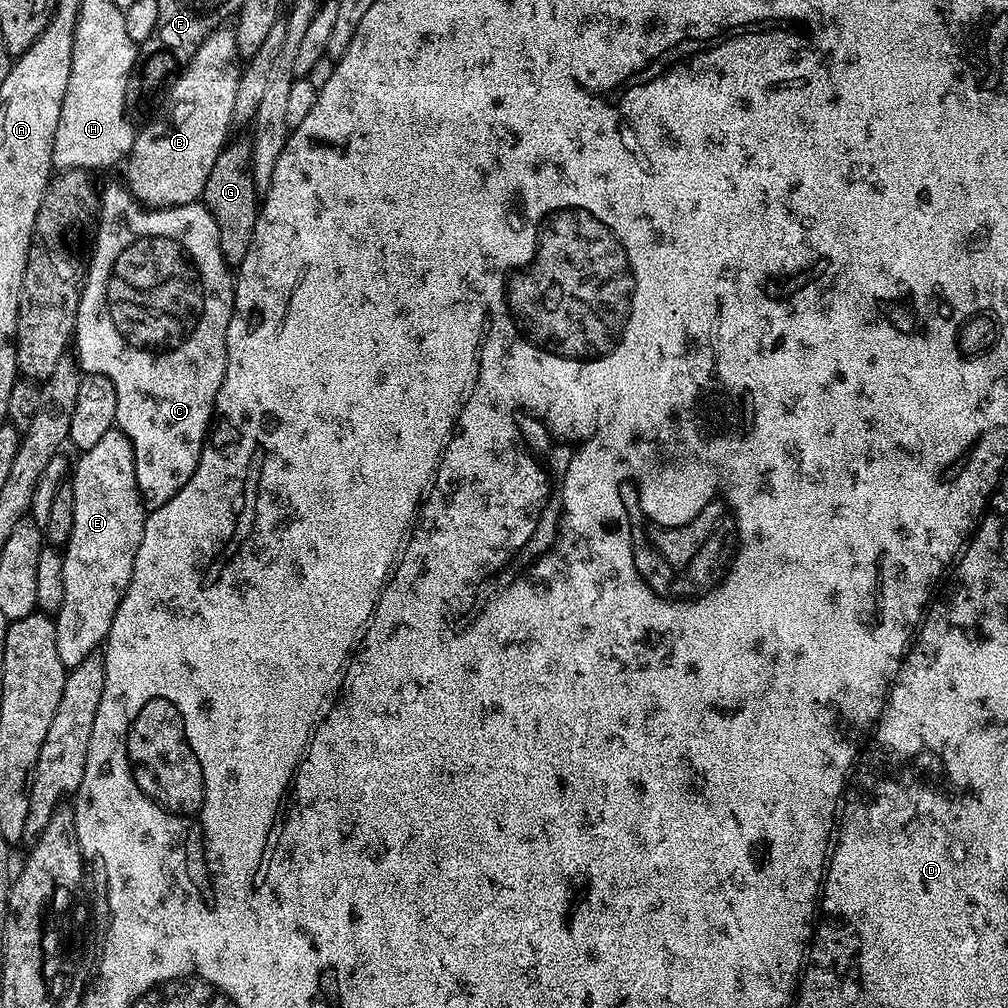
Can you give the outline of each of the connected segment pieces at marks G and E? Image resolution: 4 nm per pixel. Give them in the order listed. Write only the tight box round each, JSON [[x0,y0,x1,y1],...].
[[202,136,258,266],[55,430,146,669]]

